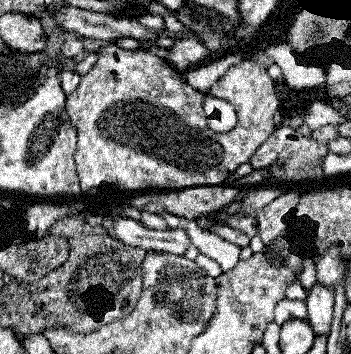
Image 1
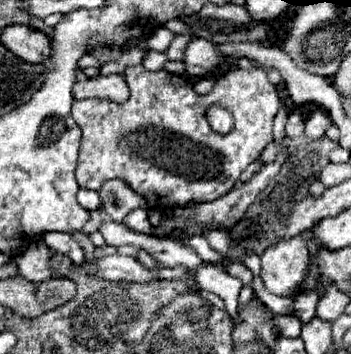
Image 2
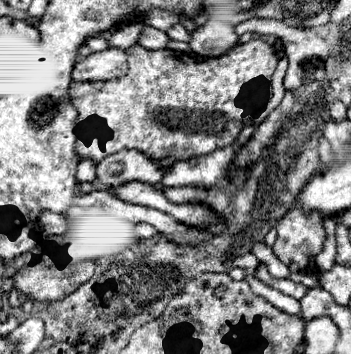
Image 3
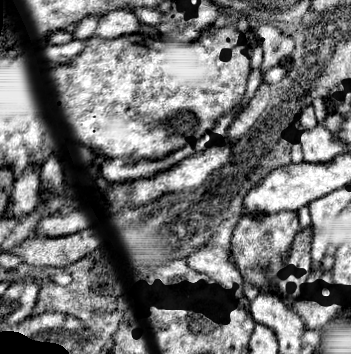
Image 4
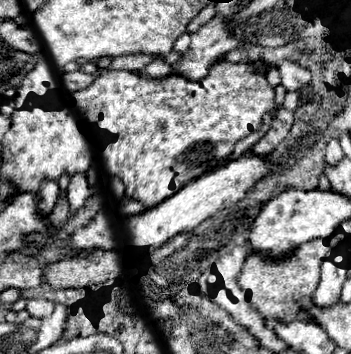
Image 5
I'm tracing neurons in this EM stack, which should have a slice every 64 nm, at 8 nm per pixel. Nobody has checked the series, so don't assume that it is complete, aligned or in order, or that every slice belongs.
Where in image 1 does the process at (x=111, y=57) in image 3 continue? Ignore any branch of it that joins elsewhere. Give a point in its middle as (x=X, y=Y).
(x=72, y=80)

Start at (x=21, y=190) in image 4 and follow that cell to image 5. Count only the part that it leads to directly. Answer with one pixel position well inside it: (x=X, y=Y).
(x=48, y=191)

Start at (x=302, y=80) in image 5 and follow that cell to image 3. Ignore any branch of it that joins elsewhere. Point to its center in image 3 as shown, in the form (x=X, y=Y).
(x=300, y=45)

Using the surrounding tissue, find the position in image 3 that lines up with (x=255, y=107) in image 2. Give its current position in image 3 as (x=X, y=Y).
(x=256, y=70)

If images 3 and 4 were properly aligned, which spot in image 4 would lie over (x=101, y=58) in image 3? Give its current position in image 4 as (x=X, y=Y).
(x=56, y=50)

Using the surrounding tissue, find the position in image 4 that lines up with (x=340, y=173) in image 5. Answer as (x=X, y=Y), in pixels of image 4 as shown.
(x=313, y=149)

